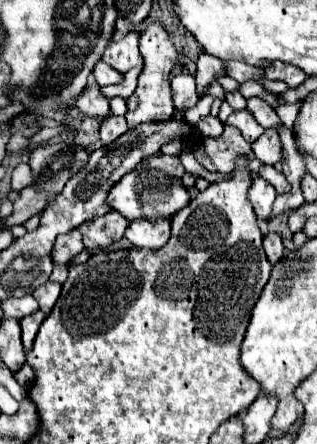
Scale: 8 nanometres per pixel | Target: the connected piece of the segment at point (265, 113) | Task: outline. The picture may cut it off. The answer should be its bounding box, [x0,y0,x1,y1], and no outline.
[246,98,284,130]

